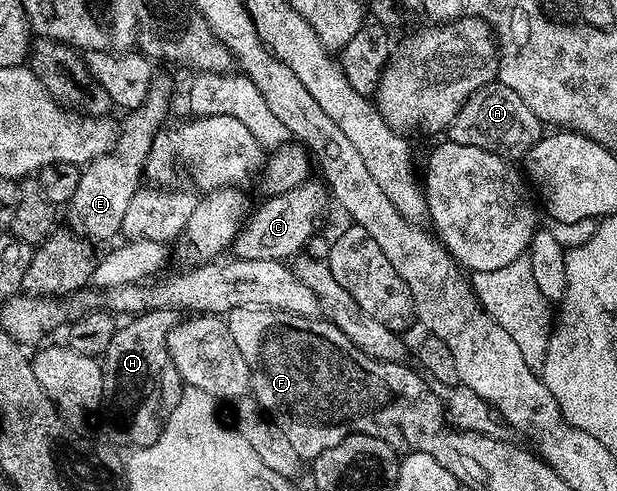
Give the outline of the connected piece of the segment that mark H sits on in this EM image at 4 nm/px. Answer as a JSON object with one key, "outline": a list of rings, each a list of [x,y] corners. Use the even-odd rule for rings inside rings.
{"outline":[[[169,307],[144,311],[126,322],[116,330],[109,349],[101,356],[103,402],[115,434],[114,442],[124,443],[127,449],[138,449],[157,441],[168,417],[177,409],[177,401],[181,401],[185,384],[167,352],[167,335],[175,328],[176,312]]]}

